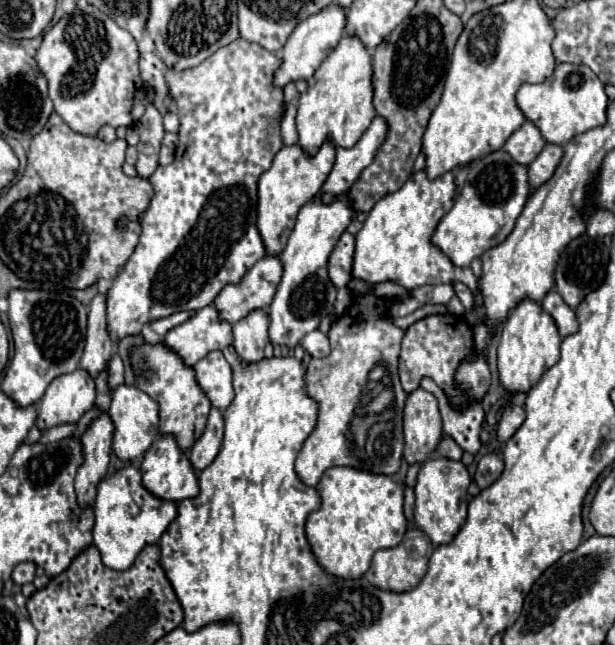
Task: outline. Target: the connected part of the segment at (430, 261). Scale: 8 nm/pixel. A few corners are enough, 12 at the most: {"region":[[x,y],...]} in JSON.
{"region":[[414,172],[368,212],[352,276],[406,290],[454,282],[432,244],[454,172]]}

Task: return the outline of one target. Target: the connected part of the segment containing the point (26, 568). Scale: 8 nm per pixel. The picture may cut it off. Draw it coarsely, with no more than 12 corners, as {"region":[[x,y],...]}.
{"region":[[22,562],[12,570],[14,584],[32,582],[32,562]]}

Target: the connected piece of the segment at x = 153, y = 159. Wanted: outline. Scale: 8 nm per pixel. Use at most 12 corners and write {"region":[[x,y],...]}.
{"region":[[148,106],[138,120],[136,172],[146,180],[158,168],[162,114]]}

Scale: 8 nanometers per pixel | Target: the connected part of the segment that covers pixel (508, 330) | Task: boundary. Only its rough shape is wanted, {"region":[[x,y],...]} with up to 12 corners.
{"region":[[522,300],[506,318],[498,376],[528,392],[560,360],[548,312]]}

